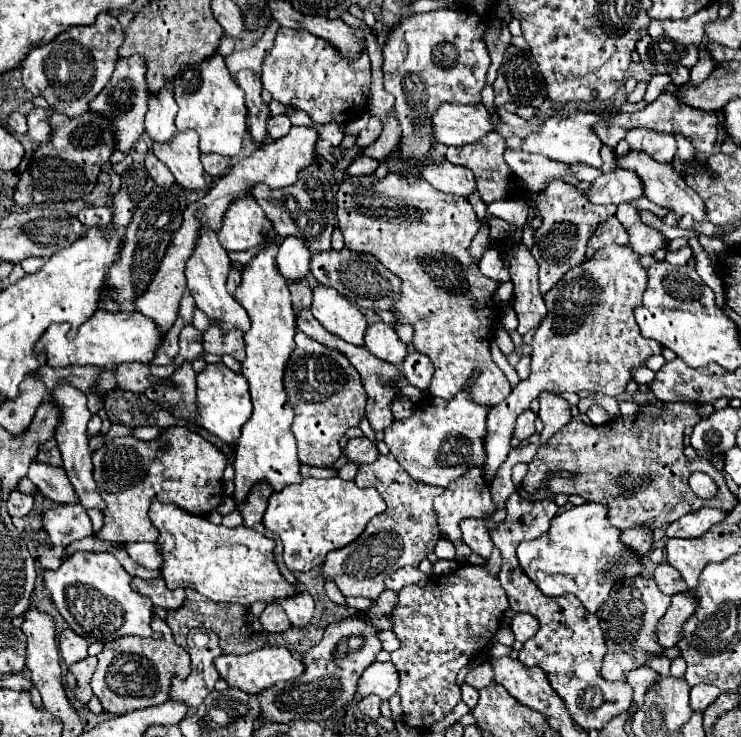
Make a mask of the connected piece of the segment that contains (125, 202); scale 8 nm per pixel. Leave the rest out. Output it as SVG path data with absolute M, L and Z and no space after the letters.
M120 191L116 197L114 197L114 217L112 217L112 223L116 227L126 227L132 219L132 209L134 209L134 203L130 201L130 197Z

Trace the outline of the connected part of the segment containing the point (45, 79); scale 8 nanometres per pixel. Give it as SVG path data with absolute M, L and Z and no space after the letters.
M110 13L98 15L92 25L68 27L54 39L54 43L30 51L30 55L22 61L24 87L34 97L44 97L52 111L78 117L88 111L90 99L94 99L110 81L122 41L124 29Z

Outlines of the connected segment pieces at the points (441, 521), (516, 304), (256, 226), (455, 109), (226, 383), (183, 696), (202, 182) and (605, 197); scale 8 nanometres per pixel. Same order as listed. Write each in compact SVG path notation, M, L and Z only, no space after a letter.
M474 467L456 481L452 481L444 489L444 493L434 499L434 509L438 513L438 525L442 529L442 535L450 541L462 537L462 519L490 515L494 511L494 503L482 469Z
M522 245L510 249L510 279L514 283L512 307L518 315L518 333L524 335L538 327L546 317L546 305L538 291L538 263L534 255Z
M246 195L230 205L224 215L218 239L226 251L246 251L264 243L264 231L272 231L270 219L252 195Z
M444 103L442 107L438 107L438 113L434 115L434 139L442 145L476 143L476 141L484 139L488 133L496 131L498 123L494 123L494 119L500 119L498 109L494 107L494 111L490 111L484 103L478 103L478 105L450 105L450 103Z
M218 363L218 365L206 365L206 369L196 377L196 381L198 381L198 413L200 413L198 425L210 431L212 435L220 437L224 443L236 445L242 425L252 415L252 401L246 377L242 373L240 375L234 373L224 363Z
M192 629L188 635L188 653L192 659L192 673L186 681L178 681L176 677L172 679L170 699L182 701L188 707L198 707L220 679L214 667L214 659L222 655L218 635L206 629Z
M176 133L170 143L152 143L152 151L172 171L184 189L200 191L212 185L212 177L206 175L200 163L198 133Z
M616 169L612 173L600 175L586 195L592 203L630 203L642 197L642 183L638 183L638 175L632 171Z

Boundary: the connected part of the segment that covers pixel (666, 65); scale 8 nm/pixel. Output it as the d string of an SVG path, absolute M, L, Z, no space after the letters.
M710 3L710 7L704 7L696 15L678 21L652 21L648 33L636 43L636 51L640 55L640 63L644 65L646 71L652 75L656 73L668 73L678 65L684 65L692 69L698 63L698 47L706 37L704 27L712 21L718 19L718 3Z

